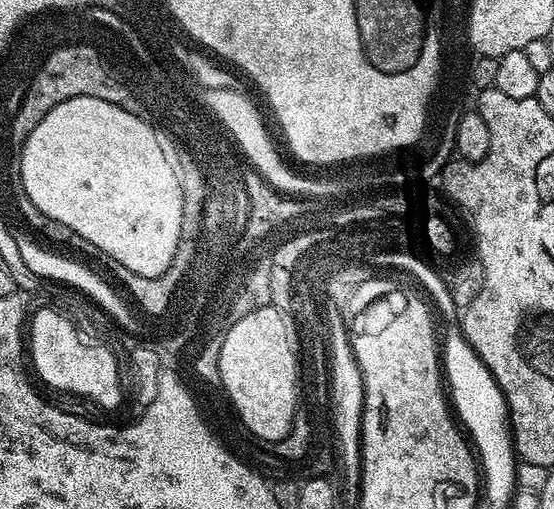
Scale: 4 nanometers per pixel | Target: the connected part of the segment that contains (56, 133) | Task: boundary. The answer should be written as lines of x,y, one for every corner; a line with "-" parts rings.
97,98
66,100
54,107
25,140
20,158
21,183
25,188
26,196
44,214
44,217
58,220
58,224
78,232
78,236
82,236
86,240
90,240
90,244
102,248
102,252
106,252
112,261
124,264
126,268
130,268
131,272
148,278
160,277
170,268
171,261
174,260
184,217
182,216
182,188
176,175
176,168
173,159
169,157
166,150
160,147
159,141
161,142
161,139
158,137
157,131
153,130
139,113
123,110
120,106

